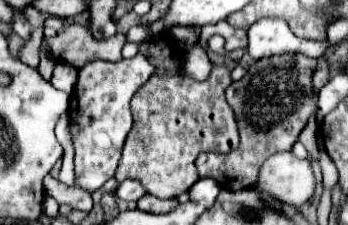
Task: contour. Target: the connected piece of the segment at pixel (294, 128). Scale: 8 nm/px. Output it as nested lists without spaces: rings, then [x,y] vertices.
[[[278,55],[256,61],[240,81],[226,89],[226,101],[234,109],[240,129],[240,147],[226,153],[200,153],[196,167],[200,177],[212,177],[222,189],[238,191],[256,185],[262,163],[278,151],[290,151],[300,131],[304,129],[312,111],[316,111],[312,75],[316,71],[316,59],[306,55]]]

